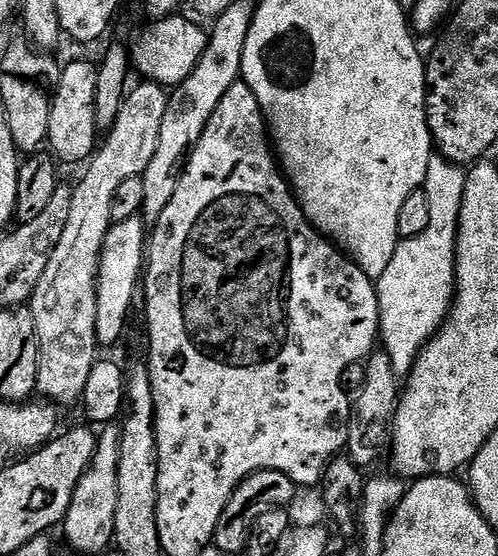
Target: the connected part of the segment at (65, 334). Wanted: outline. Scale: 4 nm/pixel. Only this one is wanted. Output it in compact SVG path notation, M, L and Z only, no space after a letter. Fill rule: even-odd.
M148 80L134 85L125 95L123 108L119 108L119 116L113 127L107 132L101 151L84 167L85 175L73 186L71 200L71 217L67 219L67 232L63 232L59 244L55 244L55 252L51 252L51 260L39 284L35 284L33 298L29 301L29 311L35 316L35 332L39 344L39 364L37 365L37 394L58 407L77 406L83 396L83 388L87 388L87 379L91 377L91 368L98 362L99 343L97 340L97 274L101 271L101 253L110 226L114 220L111 216L111 200L115 200L115 192L123 185L123 180L140 178L147 164L151 164L151 156L155 156L155 148L159 148L159 131L163 129L163 116L167 113L170 91L157 82Z

